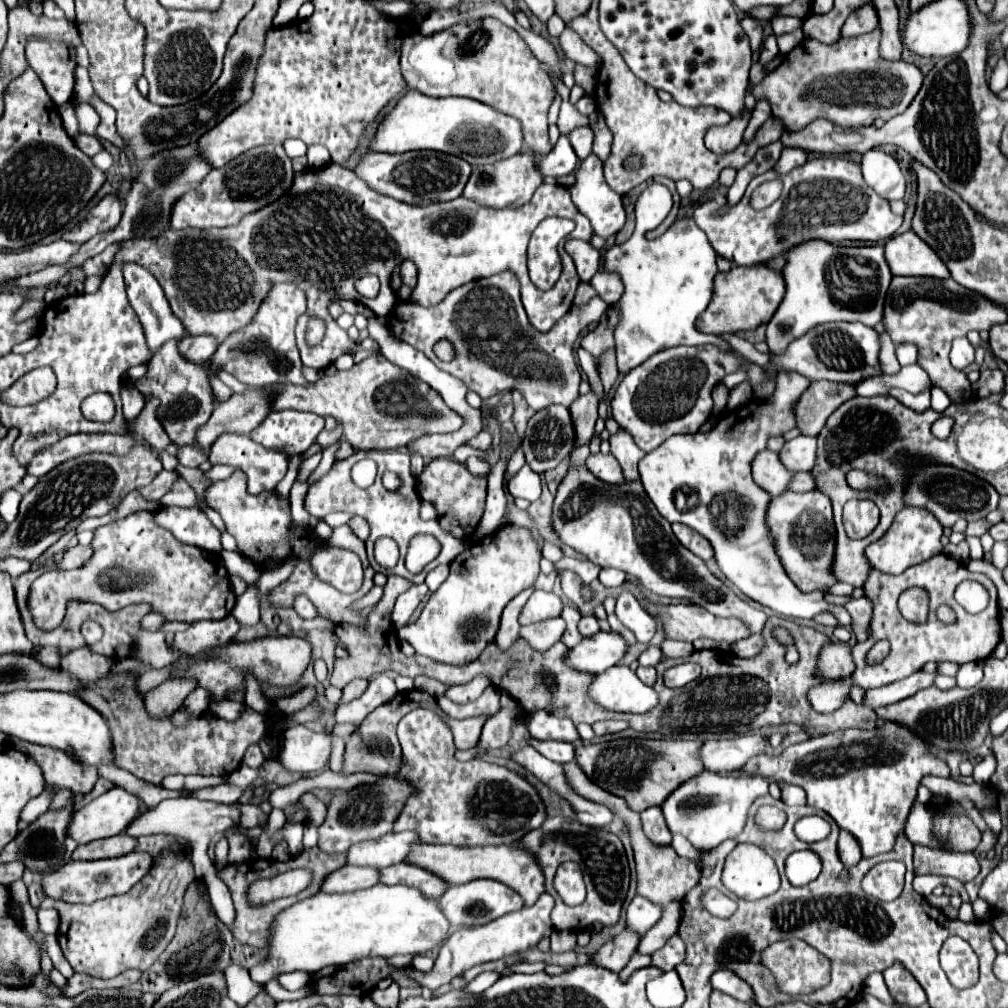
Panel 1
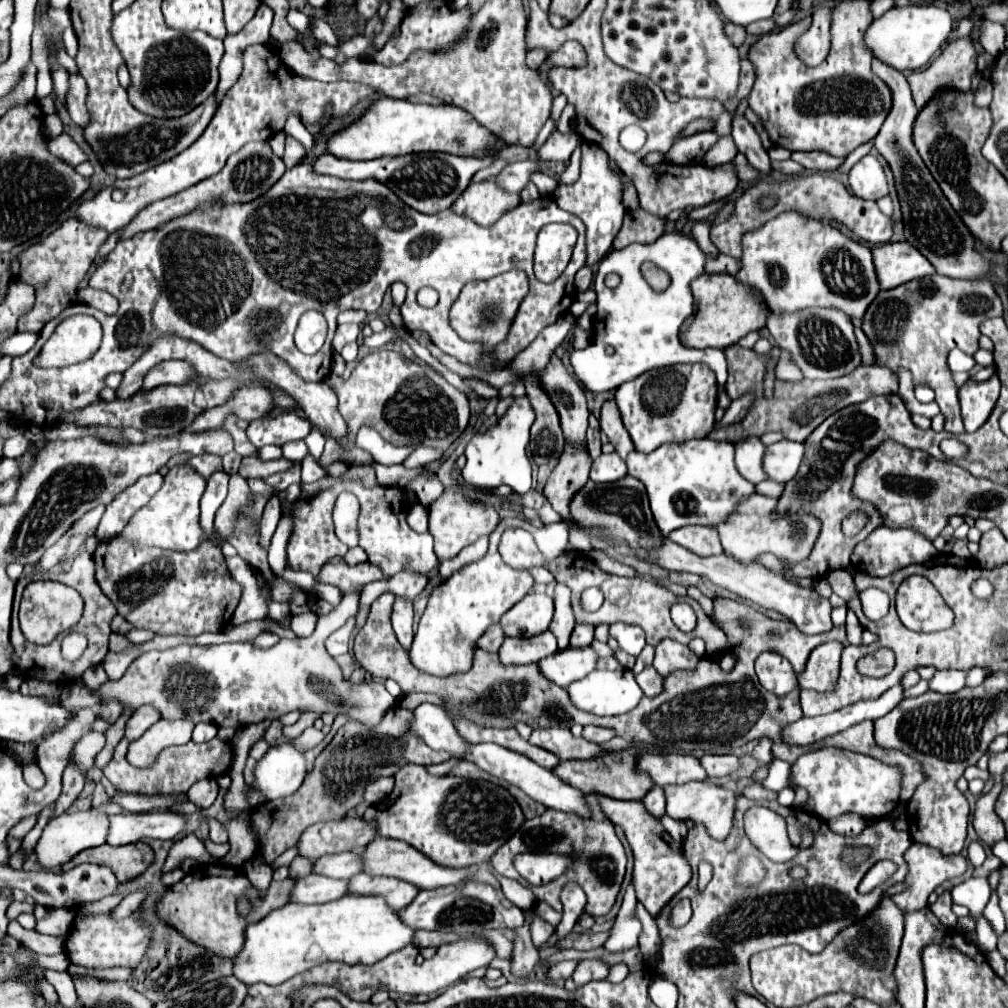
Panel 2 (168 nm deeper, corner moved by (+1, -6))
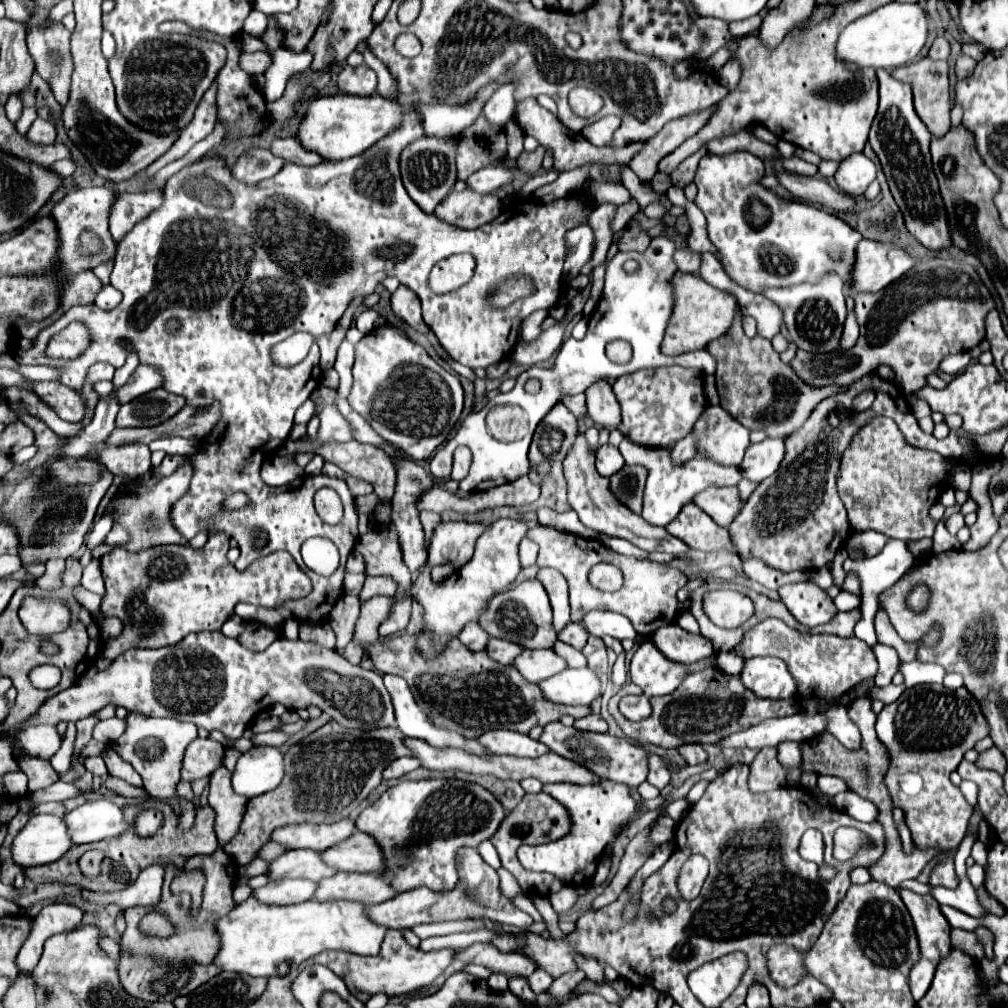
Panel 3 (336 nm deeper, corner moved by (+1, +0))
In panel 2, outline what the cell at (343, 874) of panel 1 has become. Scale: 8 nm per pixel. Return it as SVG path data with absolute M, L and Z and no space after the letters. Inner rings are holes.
M308 874L306 878L296 880L292 902L324 904L324 902L338 900L346 894L348 894L348 880L334 880L320 874Z

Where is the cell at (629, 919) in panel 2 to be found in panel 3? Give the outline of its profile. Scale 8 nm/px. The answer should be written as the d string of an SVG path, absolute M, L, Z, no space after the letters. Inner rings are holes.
M534 970L534 974L528 976L528 986L532 988L534 994L542 994L548 990L548 986L552 984L552 976L546 976L546 972L540 972L540 970Z

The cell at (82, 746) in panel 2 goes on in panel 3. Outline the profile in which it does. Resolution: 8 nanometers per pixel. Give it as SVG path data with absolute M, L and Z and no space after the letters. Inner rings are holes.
M108 718L108 720L100 720L96 726L94 726L94 740L98 742L114 742L126 728L126 720L120 720L120 718Z

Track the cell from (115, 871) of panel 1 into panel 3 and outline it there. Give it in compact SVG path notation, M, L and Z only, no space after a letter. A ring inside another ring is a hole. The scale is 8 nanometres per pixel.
M96 850L86 852L86 854L80 858L80 868L82 868L82 872L84 872L88 878L96 876L98 870L100 870L100 860L102 860L102 852L96 852Z

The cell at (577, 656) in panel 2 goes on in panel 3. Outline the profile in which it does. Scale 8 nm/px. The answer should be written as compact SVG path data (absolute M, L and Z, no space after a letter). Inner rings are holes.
M524 650L514 660L514 666L528 682L546 680L566 668L566 662L554 650Z

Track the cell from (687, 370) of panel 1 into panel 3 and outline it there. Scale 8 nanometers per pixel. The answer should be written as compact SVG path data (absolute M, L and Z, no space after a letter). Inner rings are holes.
M678 366L660 370L640 370L634 374L620 376L614 382L612 390L622 410L622 422L618 430L632 442L648 448L660 448L670 442L682 440L708 404L704 396L702 372Z

